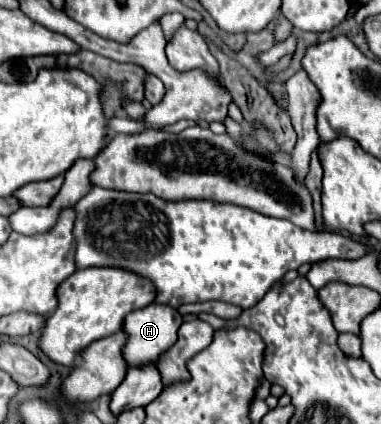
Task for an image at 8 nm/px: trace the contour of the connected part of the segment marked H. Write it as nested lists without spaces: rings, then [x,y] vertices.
[[[155,302],[141,310],[131,312],[123,324],[123,330],[127,332],[123,358],[125,358],[127,366],[139,368],[139,366],[147,366],[147,364],[157,364],[157,360],[177,342],[177,330],[179,330],[181,322],[183,320],[177,314],[177,310],[173,310],[165,304],[155,304]]]

